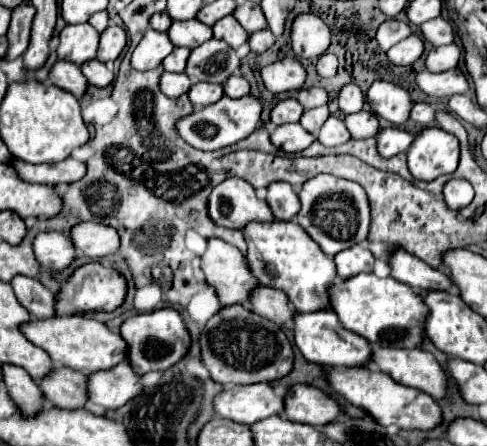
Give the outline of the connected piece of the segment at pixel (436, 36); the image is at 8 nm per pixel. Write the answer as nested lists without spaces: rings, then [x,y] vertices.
[[[436,17],[432,21],[426,21],[420,25],[420,31],[424,35],[424,39],[434,45],[434,47],[440,47],[440,45],[450,45],[454,41],[454,33],[452,33],[452,27],[446,19],[442,17]]]

